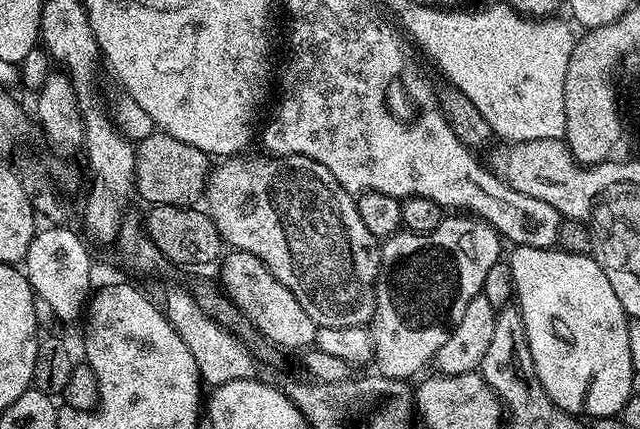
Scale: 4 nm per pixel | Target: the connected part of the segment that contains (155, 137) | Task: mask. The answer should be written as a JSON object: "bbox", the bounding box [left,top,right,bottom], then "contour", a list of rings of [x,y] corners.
{"bbox":[134,129,212,207],"contour":[[[156,129],[148,137],[137,140],[134,156],[134,189],[137,198],[142,198],[146,205],[194,207],[197,199],[199,202],[205,196],[206,183],[212,170],[212,159],[200,149],[196,149],[196,145],[176,141],[176,137]]]}

